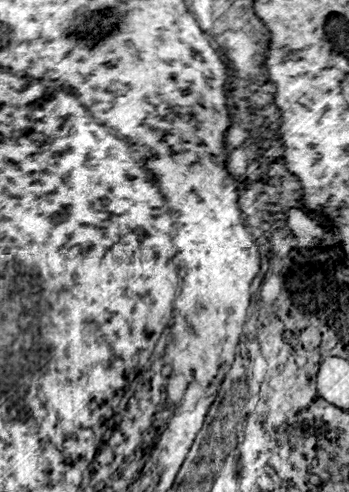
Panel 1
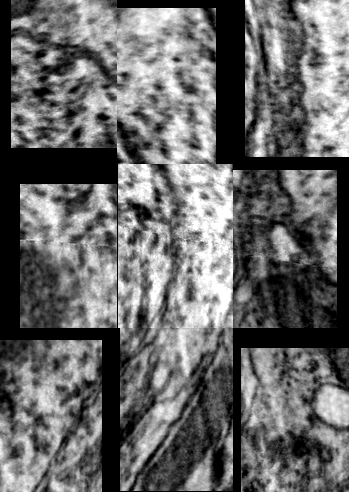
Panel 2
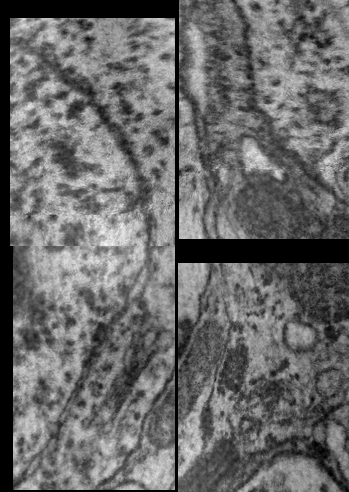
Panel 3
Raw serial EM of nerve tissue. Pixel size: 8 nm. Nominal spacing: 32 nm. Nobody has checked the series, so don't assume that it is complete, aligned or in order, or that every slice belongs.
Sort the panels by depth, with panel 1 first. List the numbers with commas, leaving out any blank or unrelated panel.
1, 2, 3

